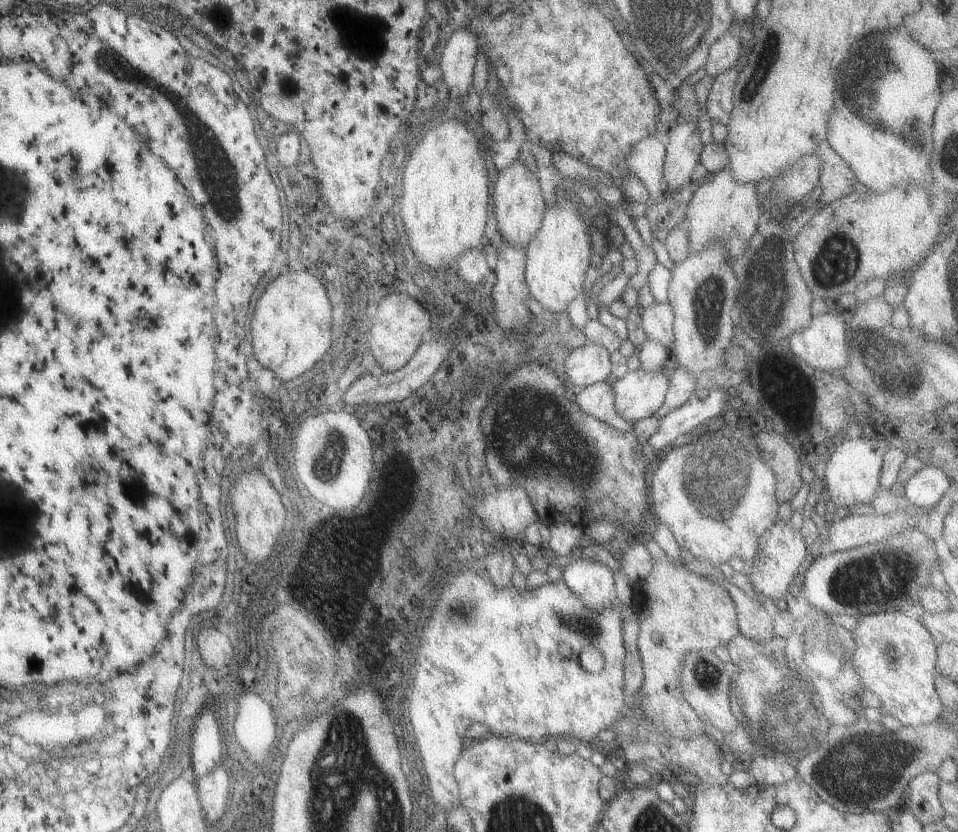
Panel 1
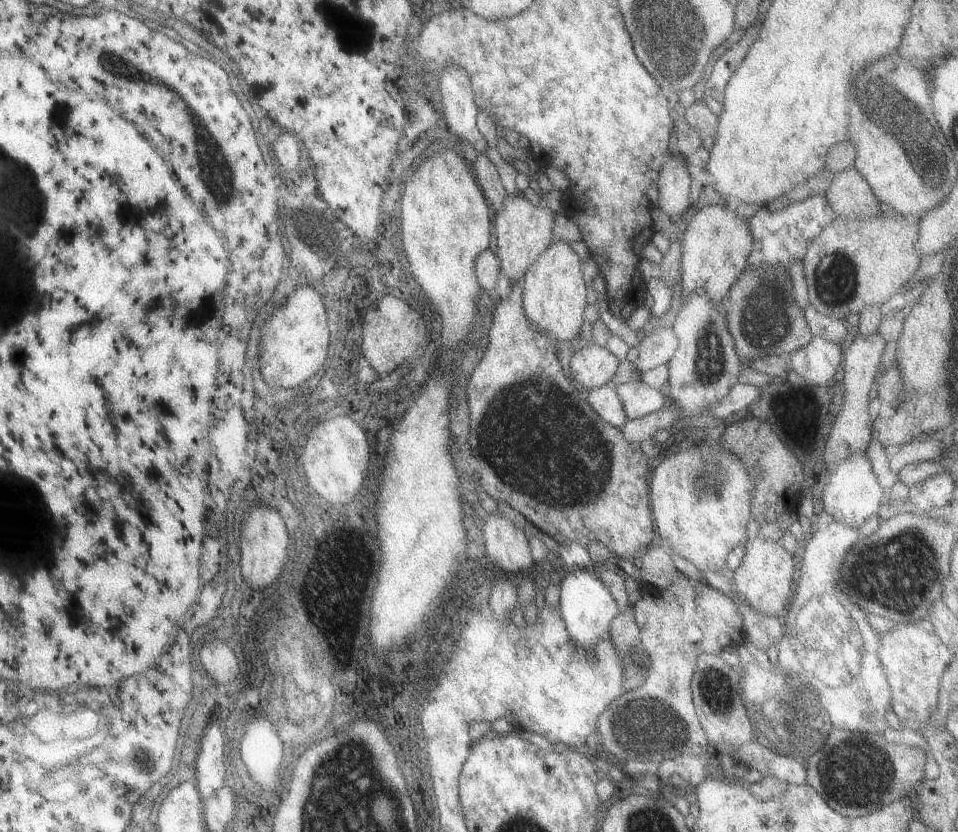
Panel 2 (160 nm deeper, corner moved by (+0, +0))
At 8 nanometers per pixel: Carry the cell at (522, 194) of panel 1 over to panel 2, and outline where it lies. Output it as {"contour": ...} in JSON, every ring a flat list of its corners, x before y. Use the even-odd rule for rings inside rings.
{"contour":[[521,192,518,193,513,198,506,194,493,220,495,243,492,249,499,256,500,272,507,278,510,285,519,283,529,265,547,248,552,240,552,222,554,221,551,210,543,204,540,206,531,204]]}

